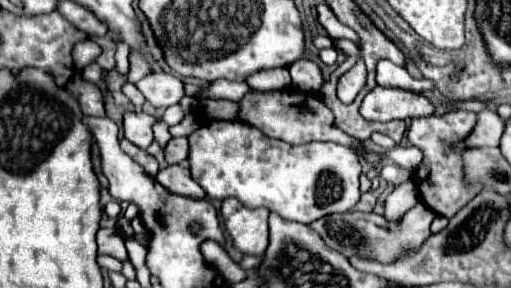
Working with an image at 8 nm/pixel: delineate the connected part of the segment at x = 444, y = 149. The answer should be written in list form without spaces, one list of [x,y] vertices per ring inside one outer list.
[[[458,110],[458,112],[446,112],[442,116],[434,114],[428,118],[414,118],[408,128],[408,140],[424,152],[424,160],[418,170],[422,170],[426,174],[428,182],[424,182],[422,178],[420,178],[420,182],[416,182],[420,198],[428,208],[432,208],[436,214],[442,214],[446,218],[452,218],[460,208],[466,206],[468,200],[472,200],[482,190],[480,186],[464,184],[462,154],[450,150],[450,142],[456,142],[456,140],[462,140],[464,136],[468,136],[470,130],[474,128],[474,122],[476,122],[474,112]]]

